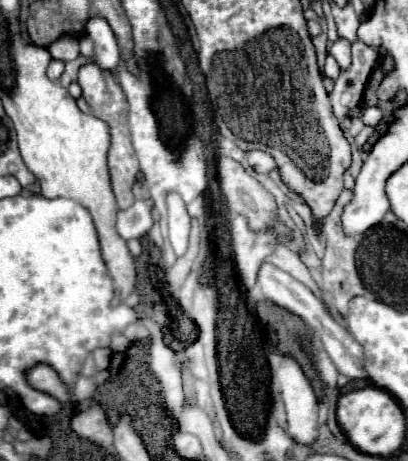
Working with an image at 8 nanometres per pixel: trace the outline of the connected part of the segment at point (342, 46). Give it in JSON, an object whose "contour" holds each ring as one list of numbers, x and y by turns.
{"contour":[[339,39,331,45,329,53,335,57,335,61,339,63,339,67,349,67,349,59,351,59,351,43,345,39]]}

